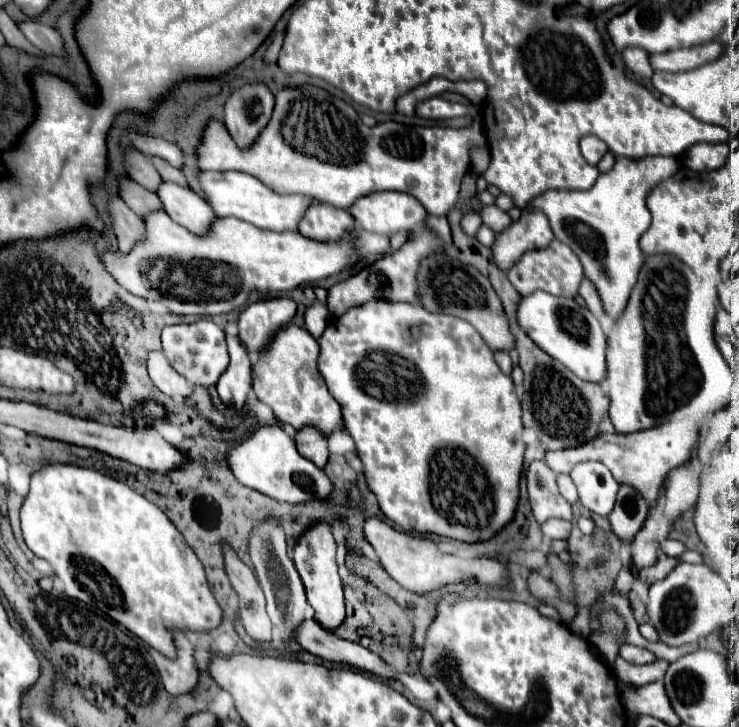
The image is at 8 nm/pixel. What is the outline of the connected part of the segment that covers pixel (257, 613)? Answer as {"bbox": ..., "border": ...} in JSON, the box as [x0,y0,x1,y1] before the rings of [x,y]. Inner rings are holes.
{"bbox":[223,542,271,642],"border":[[[223,542],[223,556],[225,556],[225,572],[239,596],[239,618],[247,634],[259,642],[269,642],[271,620],[265,612],[265,594],[257,584],[257,576],[253,576],[253,570],[243,560],[239,560],[233,548],[225,542]]]}

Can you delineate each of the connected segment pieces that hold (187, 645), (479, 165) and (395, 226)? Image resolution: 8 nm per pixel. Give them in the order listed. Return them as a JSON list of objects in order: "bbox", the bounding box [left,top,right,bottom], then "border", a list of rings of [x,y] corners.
[{"bbox":[151,632,199,696],"border":[[[173,632],[173,642],[177,650],[175,658],[167,658],[153,648],[151,648],[151,656],[161,674],[165,690],[177,696],[195,688],[199,672],[193,658],[193,644],[183,636],[183,632]]]},{"bbox":[471,146,489,174],"border":[[[477,146],[477,148],[471,148],[471,166],[477,174],[481,174],[487,166],[489,166],[489,152],[487,152],[487,146]]]},{"bbox":[349,192,427,234],"border":[[[371,192],[361,196],[349,208],[357,228],[377,234],[397,234],[401,230],[419,230],[427,212],[409,194],[401,192]]]}]

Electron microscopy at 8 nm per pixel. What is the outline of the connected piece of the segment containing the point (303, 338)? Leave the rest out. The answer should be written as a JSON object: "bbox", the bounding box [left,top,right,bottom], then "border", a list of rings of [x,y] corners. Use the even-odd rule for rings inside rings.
{"bbox":[253,324,343,434],"border":[[[295,324],[279,328],[269,340],[269,348],[253,360],[253,392],[273,410],[279,422],[291,424],[297,430],[313,424],[315,428],[321,428],[321,432],[331,434],[343,430],[341,408],[329,394],[323,376],[317,372],[317,352],[319,344],[305,328]]]}

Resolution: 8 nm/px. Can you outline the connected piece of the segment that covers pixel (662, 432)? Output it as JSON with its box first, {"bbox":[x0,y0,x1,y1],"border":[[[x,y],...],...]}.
{"bbox":[545,420,701,506],"border":[[[675,420],[675,422],[665,422],[659,428],[651,428],[645,432],[635,432],[635,434],[601,434],[597,440],[591,440],[589,444],[565,452],[547,452],[545,462],[557,472],[557,474],[569,474],[575,464],[595,460],[605,464],[615,480],[619,484],[629,484],[635,492],[639,492],[649,506],[653,506],[659,498],[659,490],[667,478],[667,474],[673,468],[687,466],[701,442],[699,434],[699,422],[693,420]]]}

